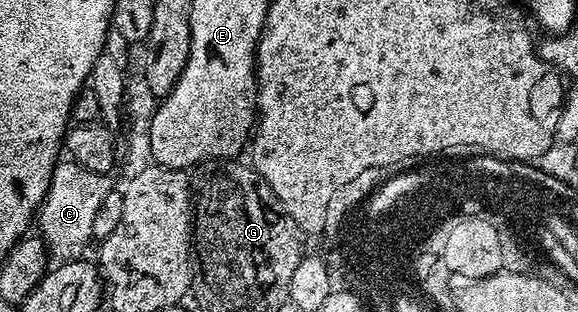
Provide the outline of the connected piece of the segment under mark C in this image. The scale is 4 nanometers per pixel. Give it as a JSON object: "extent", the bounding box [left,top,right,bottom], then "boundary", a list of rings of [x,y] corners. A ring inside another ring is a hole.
{"extent":[35,161,113,261],"boundary":[[[60,161],[53,168],[52,182],[44,202],[35,217],[36,227],[46,244],[49,254],[60,261],[80,259],[85,248],[92,243],[92,221],[103,198],[113,190],[112,177],[106,173],[89,171],[76,161]]]}

